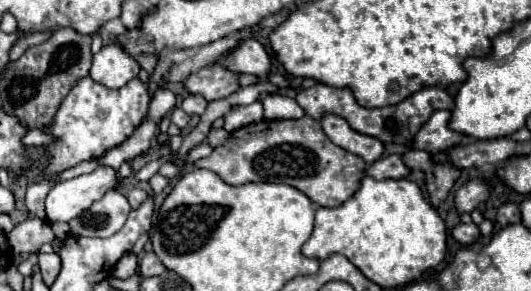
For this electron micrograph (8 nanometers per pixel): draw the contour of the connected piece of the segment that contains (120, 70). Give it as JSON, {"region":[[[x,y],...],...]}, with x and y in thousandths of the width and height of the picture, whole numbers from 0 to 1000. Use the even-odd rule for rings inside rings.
{"region":[[[222,151],[192,158],[192,172],[177,186],[169,234],[169,261],[203,302],[230,302],[241,275],[256,268],[260,247],[264,220]]]}

